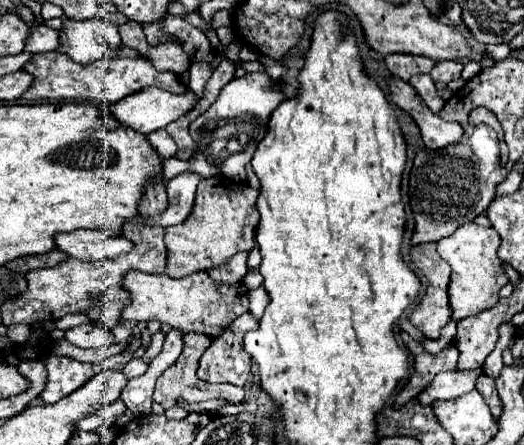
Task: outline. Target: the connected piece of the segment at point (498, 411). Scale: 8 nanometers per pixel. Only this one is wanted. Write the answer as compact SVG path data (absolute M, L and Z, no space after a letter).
M482 373L482 375L476 379L476 389L482 393L484 401L488 403L488 407L490 407L490 411L492 411L492 417L498 419L498 417L502 415L502 403L500 403L500 397L498 397L494 379Z

